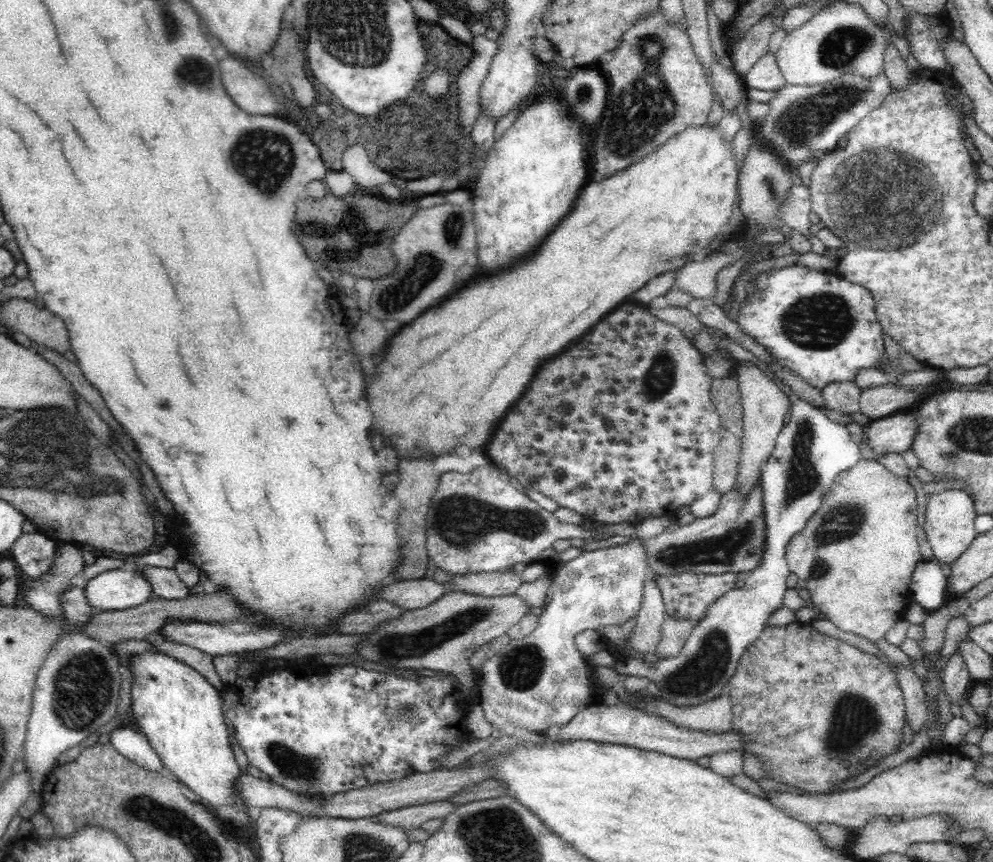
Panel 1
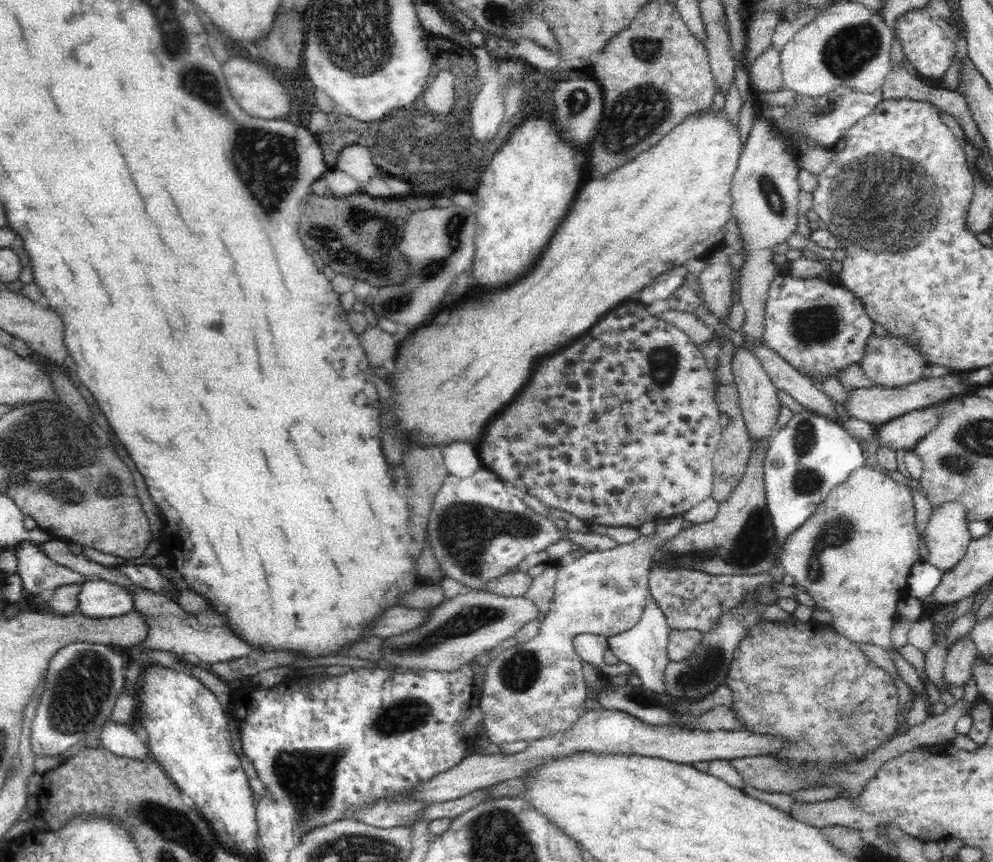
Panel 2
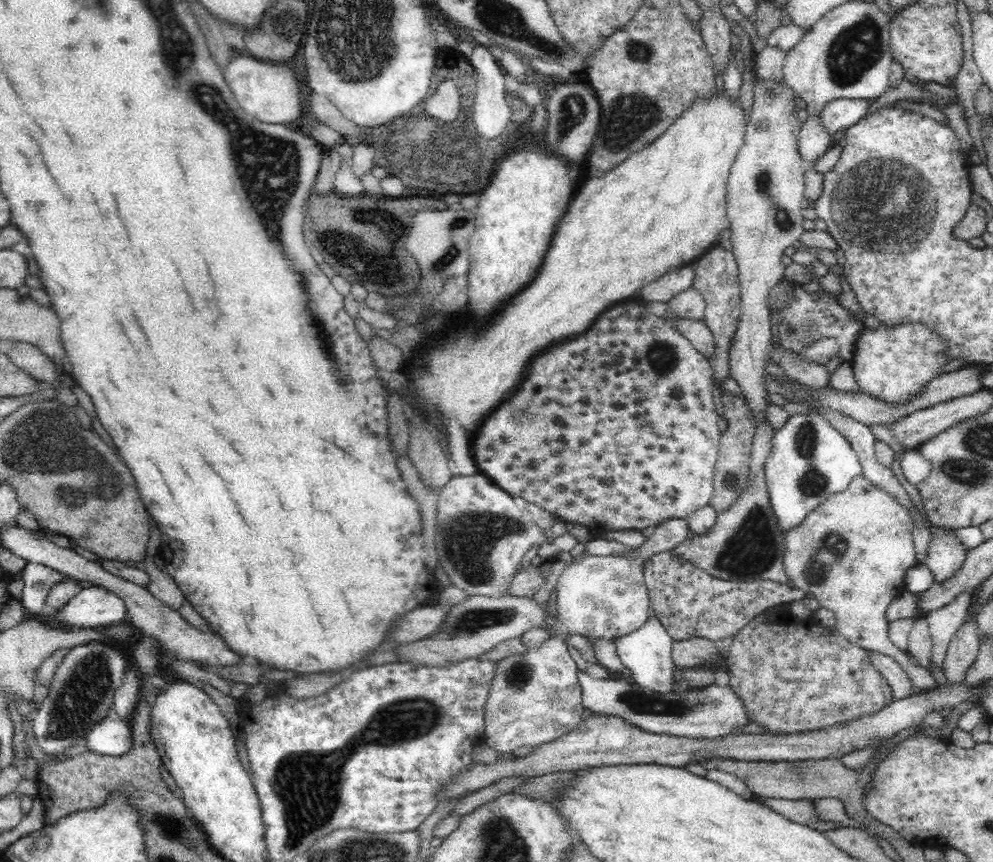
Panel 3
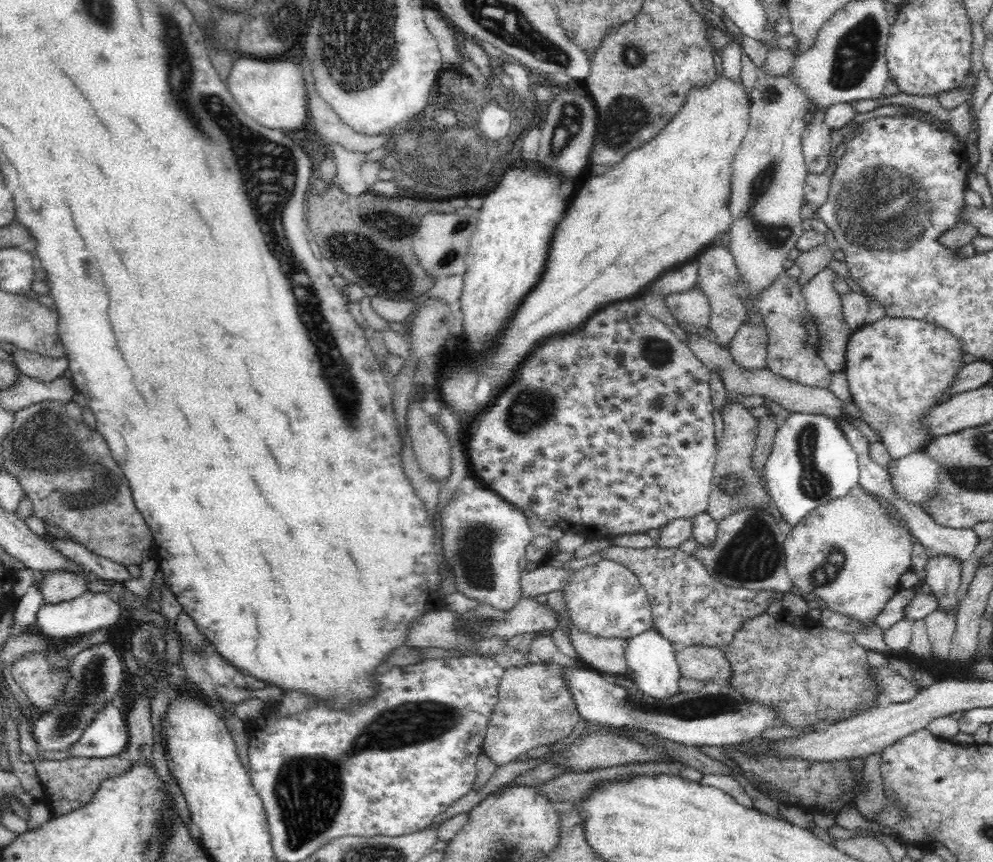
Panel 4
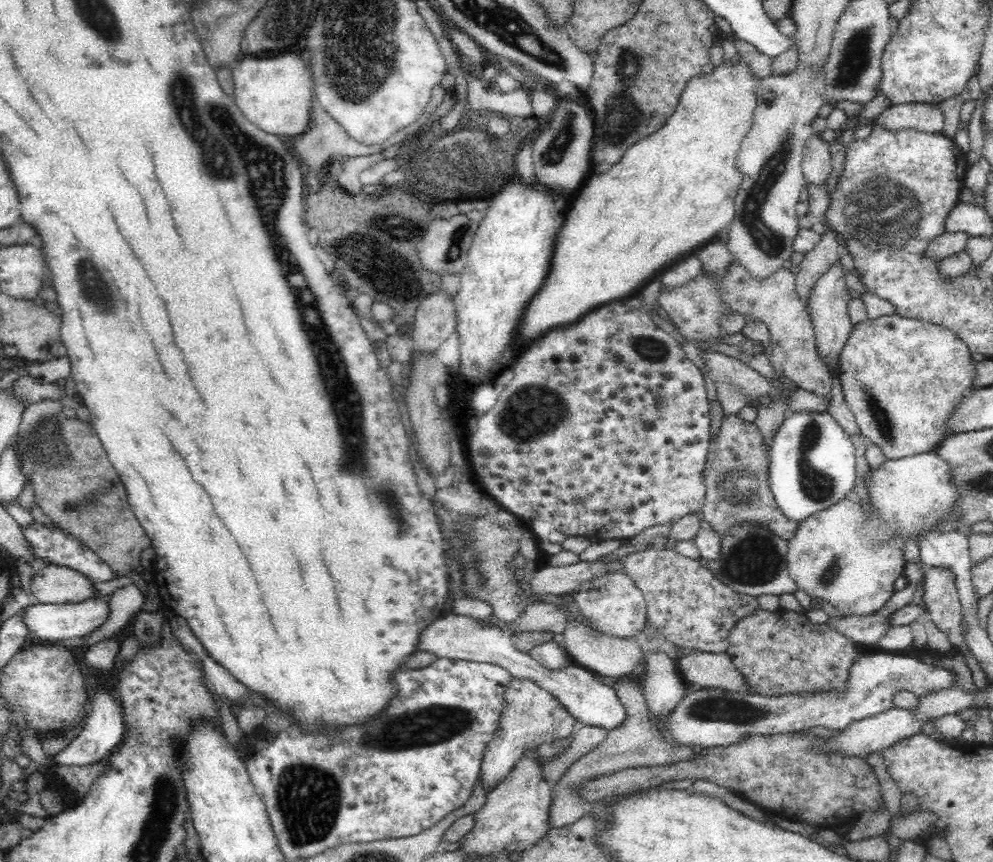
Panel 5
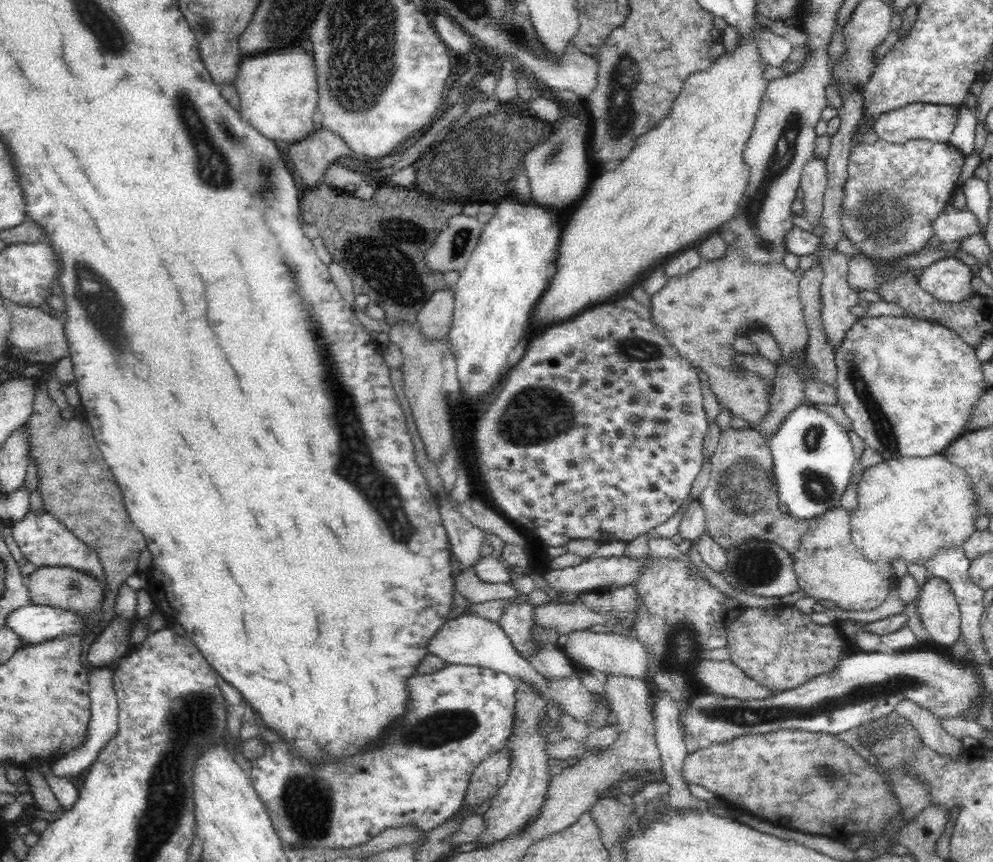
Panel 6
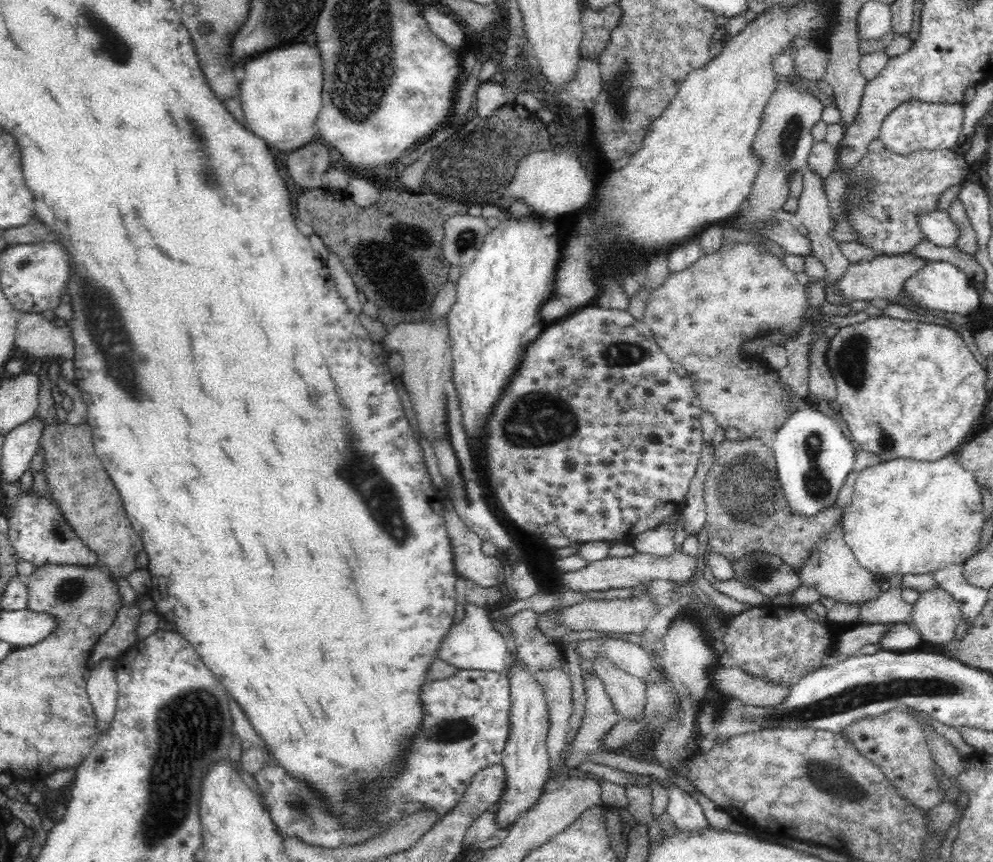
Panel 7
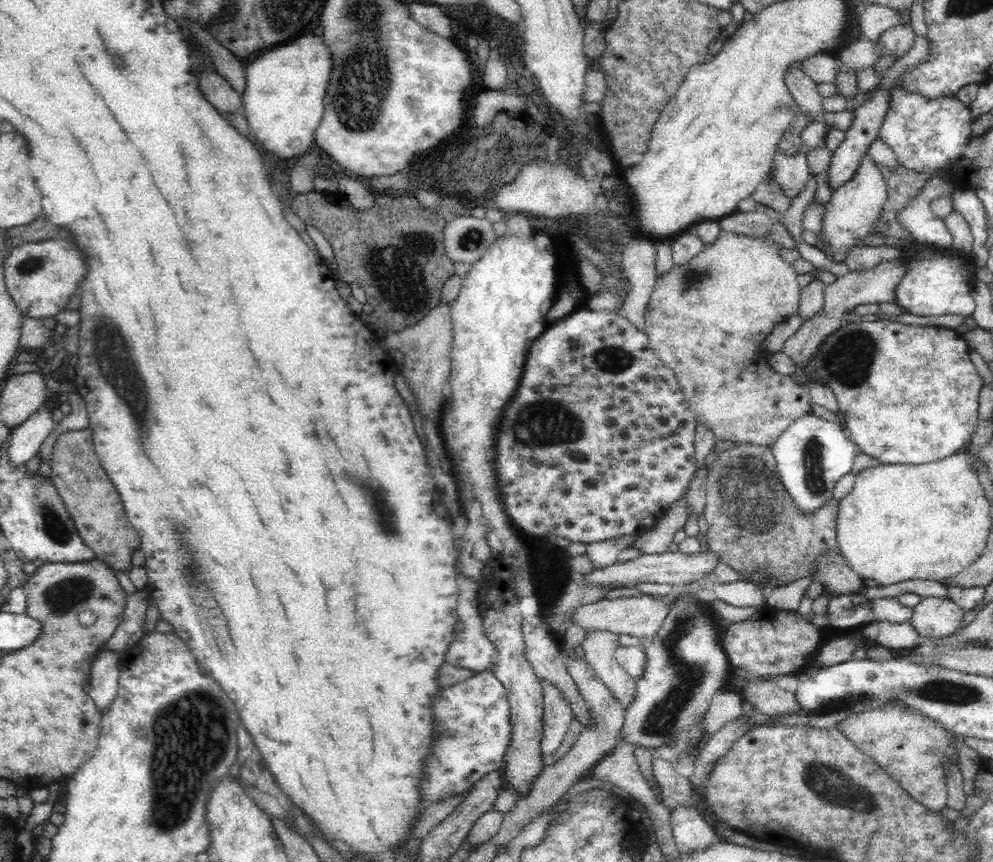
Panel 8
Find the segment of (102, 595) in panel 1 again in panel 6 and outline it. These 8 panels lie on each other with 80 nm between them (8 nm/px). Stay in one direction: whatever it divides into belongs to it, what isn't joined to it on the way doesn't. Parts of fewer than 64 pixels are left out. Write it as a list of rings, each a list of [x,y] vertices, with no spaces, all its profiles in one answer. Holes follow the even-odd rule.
[[[28,605],[10,612],[2,627],[14,631],[24,645],[35,645],[57,636],[76,634],[85,626],[85,617],[69,609],[50,605]]]

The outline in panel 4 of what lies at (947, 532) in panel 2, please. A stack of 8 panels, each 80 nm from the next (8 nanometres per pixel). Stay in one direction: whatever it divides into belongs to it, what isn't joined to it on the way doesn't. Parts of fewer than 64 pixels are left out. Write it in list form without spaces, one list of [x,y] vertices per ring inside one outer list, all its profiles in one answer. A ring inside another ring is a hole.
[[[935,554],[927,560],[923,580],[924,584],[930,587],[931,596],[937,601],[936,610],[941,610],[946,614],[958,612],[960,573],[961,561],[957,557],[951,557],[949,554]]]

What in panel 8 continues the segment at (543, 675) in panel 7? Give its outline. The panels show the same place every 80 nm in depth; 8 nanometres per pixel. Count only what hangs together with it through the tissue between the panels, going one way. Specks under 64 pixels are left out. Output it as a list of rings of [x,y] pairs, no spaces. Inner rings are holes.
[[[544,680],[540,683],[543,688],[541,755],[550,756],[562,746],[572,720],[572,713],[568,701],[562,699],[556,687],[552,687]]]

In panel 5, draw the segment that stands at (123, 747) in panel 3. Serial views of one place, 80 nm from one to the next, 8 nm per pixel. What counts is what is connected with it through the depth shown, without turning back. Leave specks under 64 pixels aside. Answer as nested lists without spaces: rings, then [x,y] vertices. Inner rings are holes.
[[[98,688],[98,690],[94,690],[93,696],[90,697],[89,700],[89,712],[87,714],[87,718],[83,724],[82,731],[60,752],[57,752],[53,756],[52,764],[55,768],[63,767],[71,767],[72,765],[76,765],[76,767],[81,767],[82,765],[90,765],[94,761],[99,761],[104,759],[118,744],[120,744],[120,740],[122,740],[122,734],[125,732],[125,725],[122,720],[122,713],[120,710],[120,705],[116,702],[115,698],[112,695],[112,689]]]

